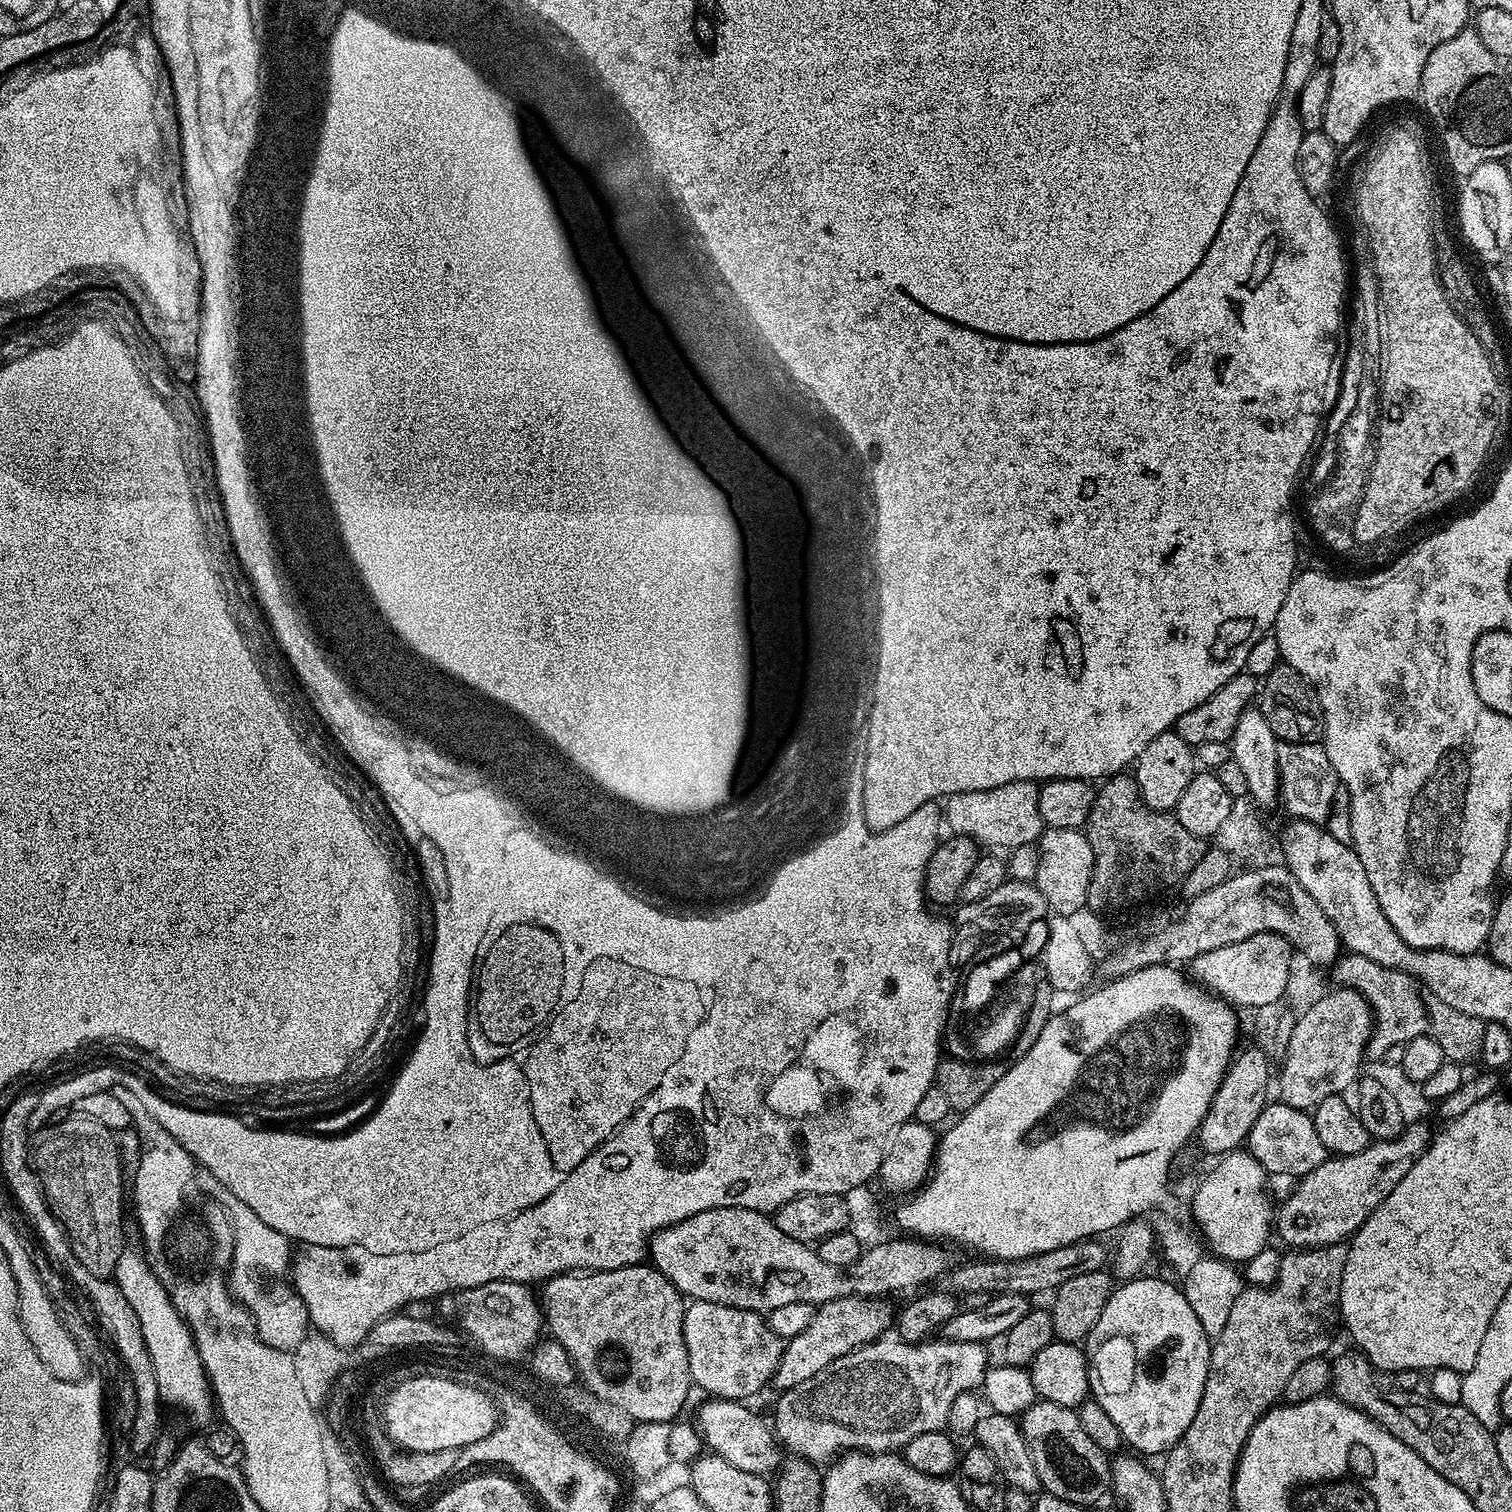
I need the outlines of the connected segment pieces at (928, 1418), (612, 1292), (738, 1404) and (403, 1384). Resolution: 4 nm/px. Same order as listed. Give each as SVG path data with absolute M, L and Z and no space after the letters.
M881 1338L855 1348L850 1354L830 1362L830 1366L822 1369L812 1380L783 1389L777 1395L780 1397L776 1400L774 1432L789 1453L813 1462L828 1462L839 1457L842 1450L886 1452L903 1449L910 1438L918 1438L918 1434L926 1434L930 1430L943 1429L948 1423L954 1398L963 1392L979 1389L990 1367L984 1344L943 1338L923 1344L907 1344L899 1338L888 1339Z
M641 1262L622 1266L618 1270L584 1270L579 1274L576 1272L561 1272L558 1276L547 1277L543 1281L544 1289L539 1289L538 1299L544 1314L544 1323L551 1339L558 1341L568 1352L572 1364L576 1368L576 1375L583 1381L588 1381L595 1390L600 1392L604 1404L614 1400L620 1404L620 1408L628 1408L630 1418L633 1422L642 1424L667 1424L675 1421L676 1416L688 1404L688 1390L693 1387L692 1375L690 1374L690 1362L686 1354L686 1342L684 1341L684 1310L686 1307L685 1297L672 1285L658 1269L652 1267L651 1263Z
M708 1398L695 1409L696 1417L694 1417L694 1423L702 1437L703 1443L707 1447L709 1444L712 1447L709 1449L715 1455L726 1458L726 1462L730 1462L730 1466L738 1466L738 1470L746 1470L746 1474L758 1474L759 1476L767 1477L779 1469L782 1459L782 1448L774 1435L773 1429L770 1427L769 1421L767 1424L758 1413L751 1412L747 1408L748 1406L747 1403L738 1400Z
M429 1374L401 1379L383 1397L382 1423L388 1439L405 1452L459 1450L495 1431L498 1413L489 1393Z

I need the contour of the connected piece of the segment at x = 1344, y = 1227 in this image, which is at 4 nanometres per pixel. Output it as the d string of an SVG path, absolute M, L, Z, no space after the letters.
M1424 1122L1409 1123L1402 1134L1395 1136L1393 1140L1376 1140L1369 1143L1366 1150L1349 1156L1333 1155L1318 1170L1310 1170L1310 1174L1299 1177L1295 1181L1296 1189L1284 1200L1284 1205L1278 1208L1274 1216L1274 1232L1280 1235L1288 1243L1292 1250L1301 1248L1325 1248L1331 1244L1343 1244L1349 1238L1355 1236L1357 1230L1364 1225L1366 1218L1381 1204L1406 1178L1410 1166L1425 1152L1434 1139L1434 1132L1427 1128Z

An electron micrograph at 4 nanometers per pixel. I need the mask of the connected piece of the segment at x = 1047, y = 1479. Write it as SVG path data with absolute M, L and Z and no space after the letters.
M1040 1400L1025 1410L1018 1423L1038 1472L1040 1487L1047 1495L1085 1506L1096 1504L1104 1495L1109 1495L1112 1482L1109 1453L1094 1446L1073 1409Z

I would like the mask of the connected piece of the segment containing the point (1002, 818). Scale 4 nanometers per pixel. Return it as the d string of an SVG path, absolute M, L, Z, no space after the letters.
M1035 781L1010 782L982 791L960 791L945 799L944 820L955 835L968 836L987 847L1011 850L1035 843L1045 828L1038 810L1039 785Z

